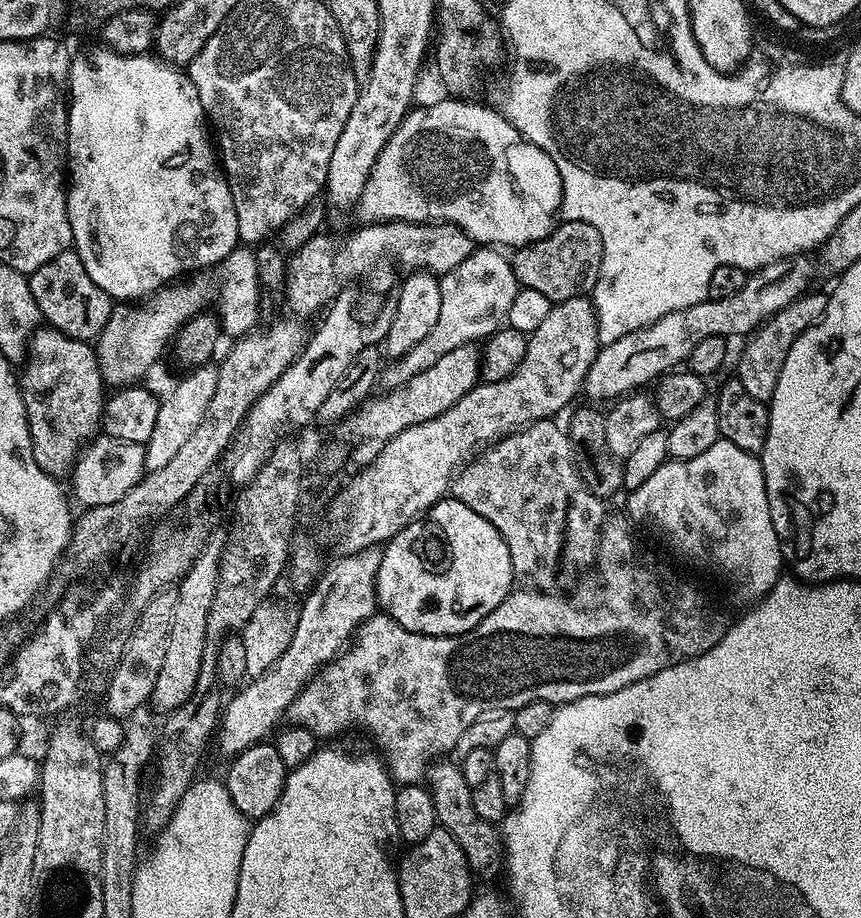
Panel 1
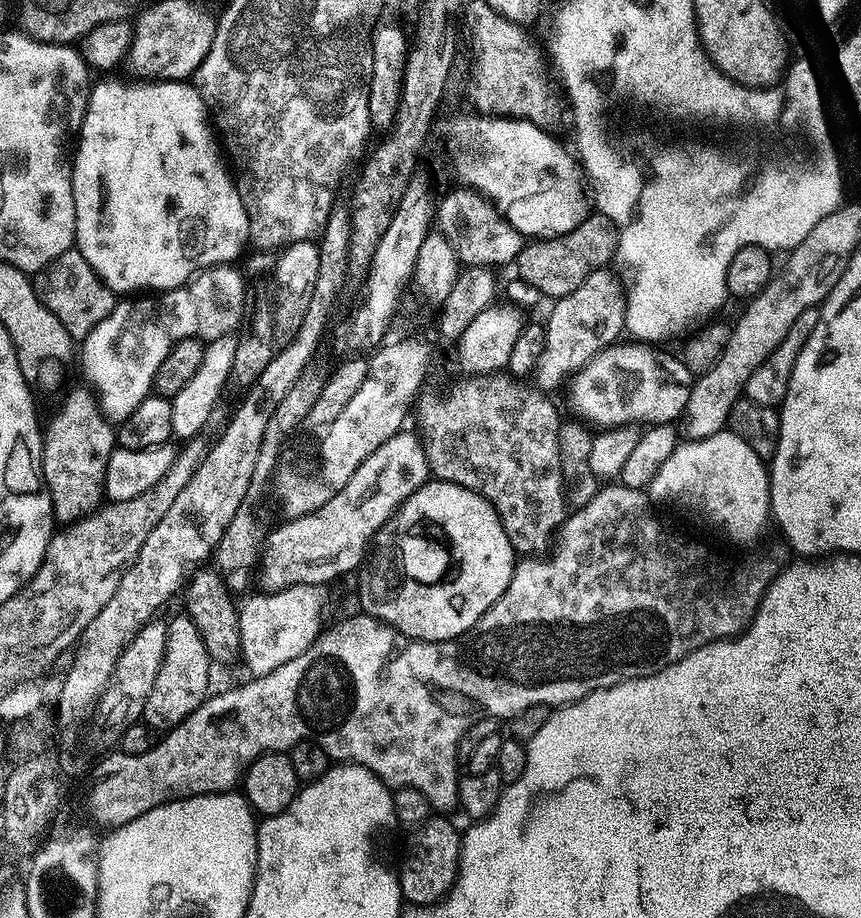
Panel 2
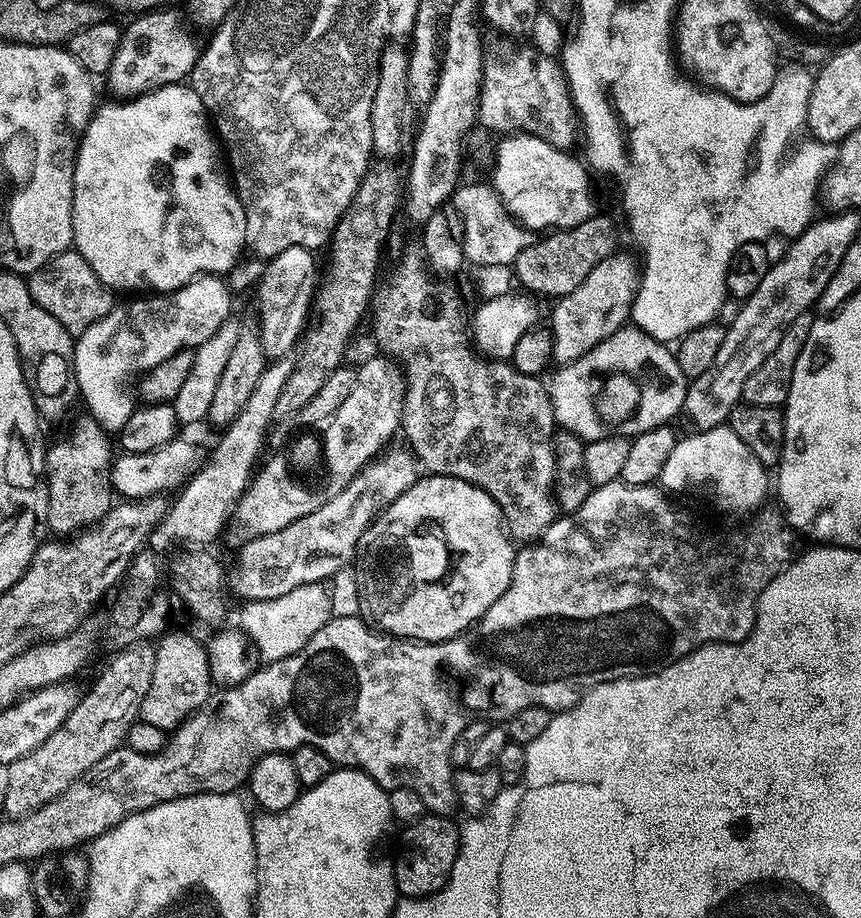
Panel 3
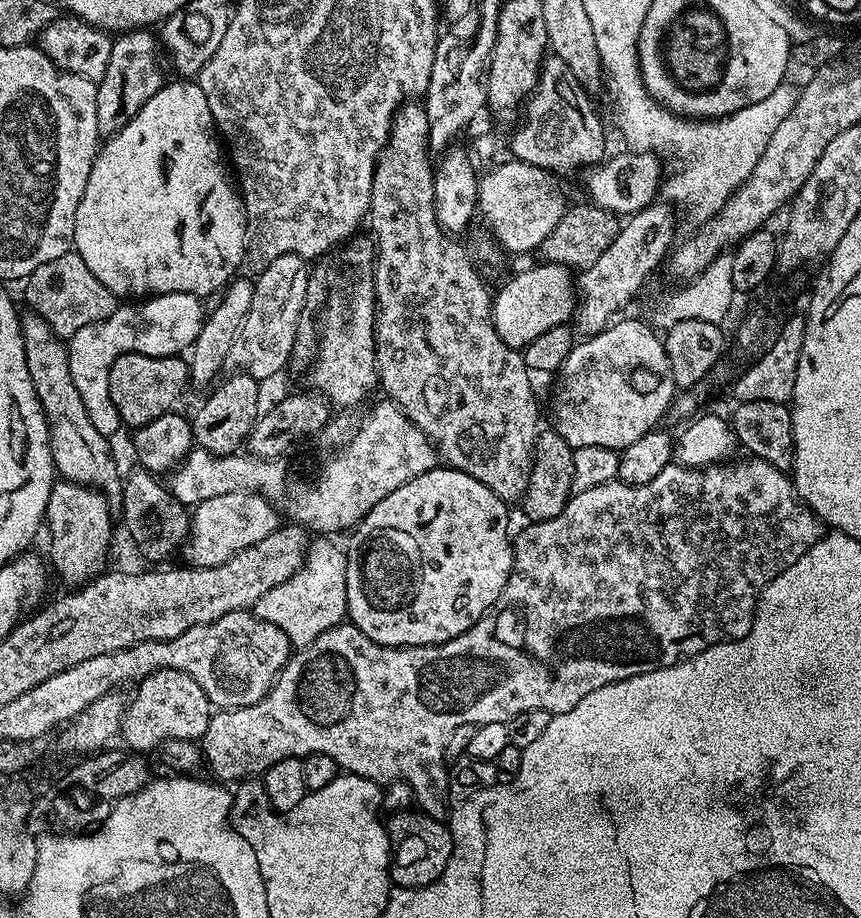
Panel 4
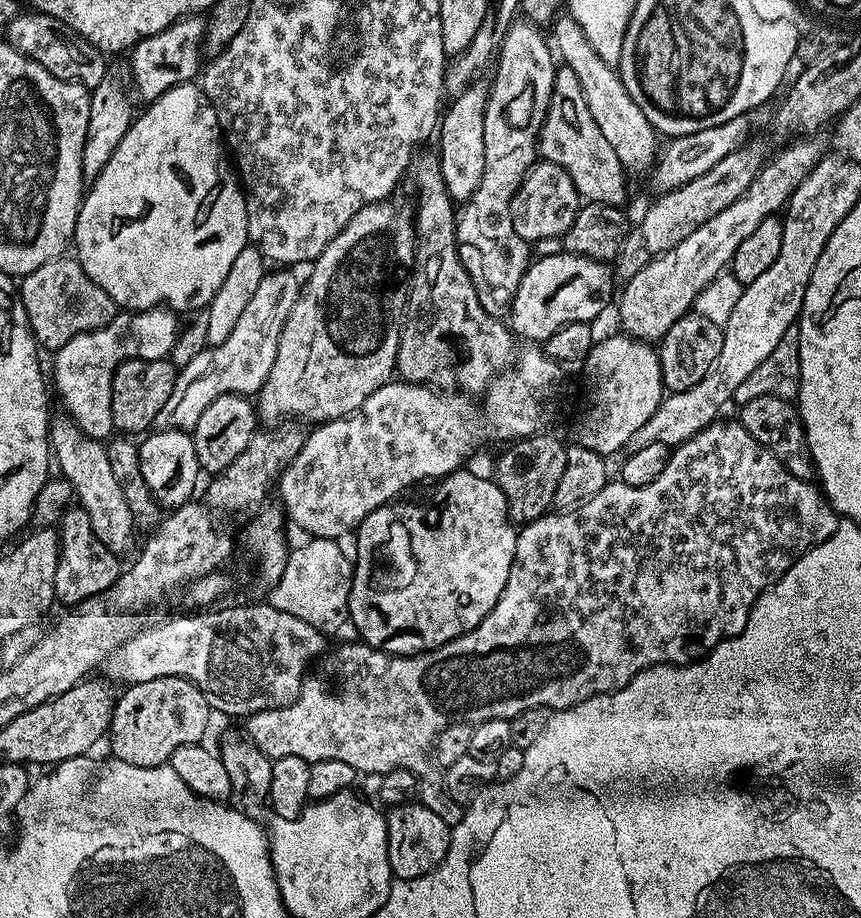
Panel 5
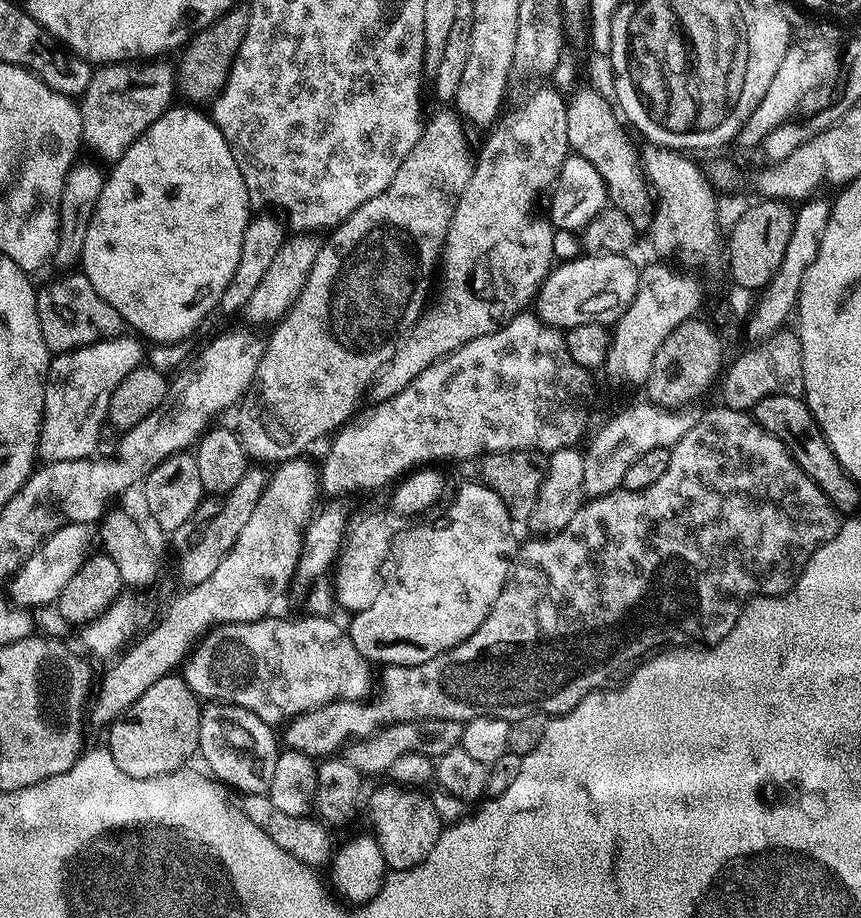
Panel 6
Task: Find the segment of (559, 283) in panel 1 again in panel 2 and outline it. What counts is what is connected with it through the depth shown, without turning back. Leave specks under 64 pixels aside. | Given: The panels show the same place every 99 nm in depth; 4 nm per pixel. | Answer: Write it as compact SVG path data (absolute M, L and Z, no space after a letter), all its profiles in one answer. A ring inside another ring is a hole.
M599 214L585 215L574 230L549 240L533 239L525 243L524 249L516 256L514 261L515 275L522 282L534 286L541 297L559 298L578 290L590 278L592 272L601 271L609 259L613 259L616 251L617 233L612 224Z

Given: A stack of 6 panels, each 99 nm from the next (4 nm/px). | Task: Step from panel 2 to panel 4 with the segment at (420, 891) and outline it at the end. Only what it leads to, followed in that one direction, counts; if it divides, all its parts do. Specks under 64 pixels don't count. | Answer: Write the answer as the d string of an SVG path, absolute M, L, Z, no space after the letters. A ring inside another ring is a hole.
M409 810L395 813L386 827L390 845L390 880L395 887L421 888L437 880L442 870L446 870L446 862L450 862L452 853L452 830L444 820L435 820L419 810Z

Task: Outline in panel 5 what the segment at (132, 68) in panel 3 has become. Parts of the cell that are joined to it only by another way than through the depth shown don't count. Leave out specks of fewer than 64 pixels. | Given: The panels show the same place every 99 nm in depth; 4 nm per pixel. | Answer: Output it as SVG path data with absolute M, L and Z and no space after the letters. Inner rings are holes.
M116 58L109 63L106 74L102 74L102 82L98 82L98 86L90 92L90 122L86 122L86 142L82 146L82 174L88 182L96 180L98 174L102 174L106 162L110 162L114 155L114 150L118 150L118 142L126 138L126 130L130 130L134 119L134 92L130 87L132 69L120 60L123 59Z

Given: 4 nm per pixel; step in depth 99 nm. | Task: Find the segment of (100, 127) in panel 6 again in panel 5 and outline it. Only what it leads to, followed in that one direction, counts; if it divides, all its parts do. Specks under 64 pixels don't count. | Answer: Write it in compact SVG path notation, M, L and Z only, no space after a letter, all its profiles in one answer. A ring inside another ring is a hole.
M200 14L184 16L175 20L166 30L142 38L130 50L132 84L137 97L144 102L157 100L166 90L179 84L193 83L202 72L202 53L204 50L205 17Z

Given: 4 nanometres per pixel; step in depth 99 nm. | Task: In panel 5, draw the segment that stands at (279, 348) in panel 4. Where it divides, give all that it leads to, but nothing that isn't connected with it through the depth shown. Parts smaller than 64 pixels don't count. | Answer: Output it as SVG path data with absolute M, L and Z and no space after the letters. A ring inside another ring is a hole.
M272 270L262 278L258 290L254 293L254 298L250 298L250 303L246 305L246 310L242 310L234 331L226 342L204 346L201 352L196 352L176 373L174 390L170 394L170 399L162 410L158 410L158 418L155 422L157 429L176 428L179 432L188 432L194 426L198 426L198 418L202 418L202 410L214 402L214 398L222 398L222 394L238 394L239 396L251 397L259 393L266 378L270 374L270 366L274 366L274 354L278 354L278 338L282 338L282 326L286 326L286 318L294 306L296 299L300 297L301 281L296 280L295 271L292 270Z

